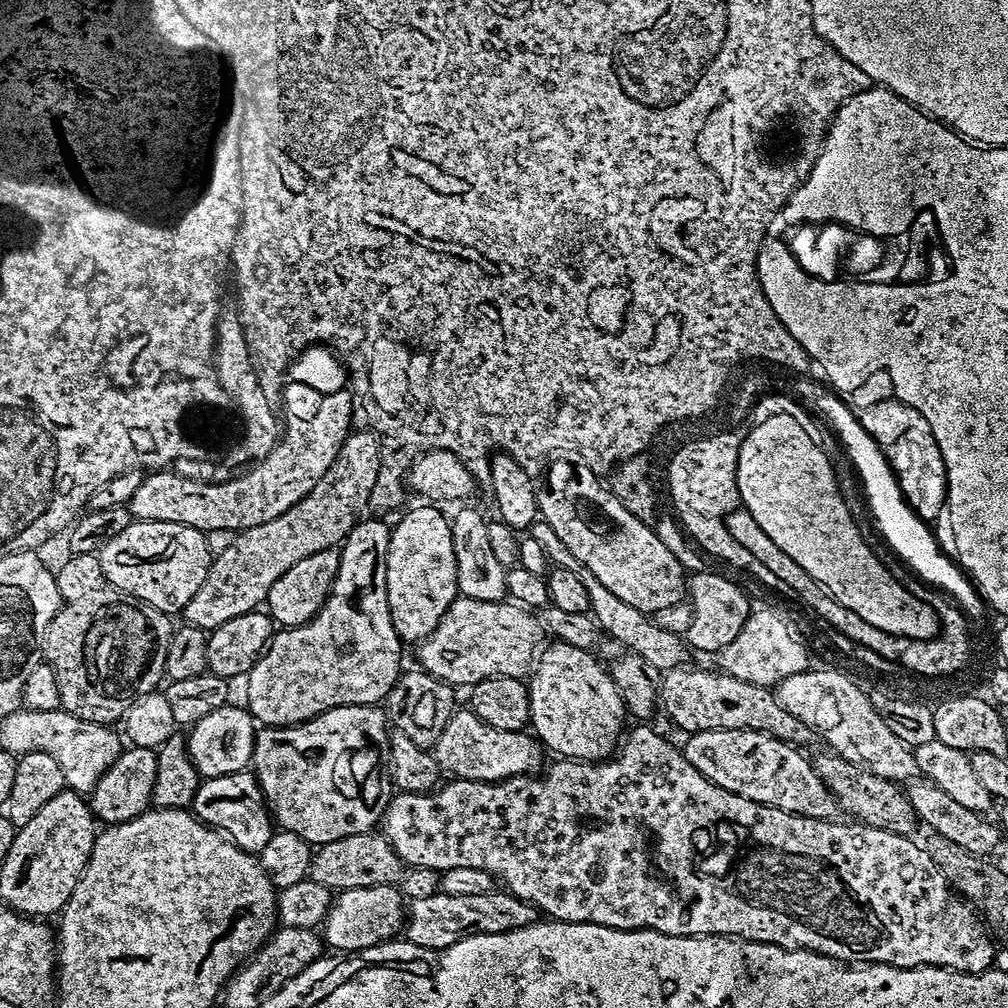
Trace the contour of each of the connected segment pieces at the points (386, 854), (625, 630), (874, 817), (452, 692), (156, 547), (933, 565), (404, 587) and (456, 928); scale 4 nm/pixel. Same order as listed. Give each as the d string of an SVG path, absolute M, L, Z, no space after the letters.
M373 830L319 845L311 857L310 878L331 890L343 890L383 884L396 886L404 879L405 871L406 865L394 846L379 831Z
M579 569L577 576L587 592L589 611L603 633L608 632L627 651L638 653L655 671L672 671L673 668L679 667L685 661L683 658L686 646L679 635L660 627L657 621L654 621L649 615L630 606L622 598L618 598L589 571Z
M833 752L815 757L816 772L822 777L823 782L836 797L839 807L850 812L857 821L872 825L878 829L890 830L900 836L909 836L915 833L916 824L920 819L916 814L913 804L909 801L907 793L899 783L882 778L868 769L854 764L848 759L843 759Z
M423 670L416 672L401 671L400 676L394 682L386 701L386 715L391 727L395 731L406 734L414 746L425 750L435 749L438 738L450 722L453 712L457 711L457 689L447 684L445 680L439 680Z
M137 519L105 542L98 555L100 571L111 587L165 614L183 613L194 594L198 594L202 582L206 582L213 557L205 533L196 528L178 522Z
M832 390L825 391L824 404L832 404L832 416L827 419L827 423L831 427L836 427L836 432L840 435L840 440L844 443L844 448L848 451L848 456L852 459L852 464L856 467L861 482L864 483L864 492L868 495L868 508L872 511L872 516L876 519L876 524L880 527L885 542L926 583L933 584L934 587L941 588L944 592L949 592L961 604L957 605L969 617L982 615L984 608L986 612L985 601L977 592L975 584L972 583L959 563L949 553L948 557L940 549L939 542L932 537L932 532L928 529L931 527L916 515L915 508L908 503L904 493L900 491L900 485L896 482L896 476L892 473L892 468L888 465L884 452L876 445L876 439L860 424L859 415L855 411L851 412L843 404L843 399Z
M436 506L428 508L412 508L400 521L396 528L391 529L392 537L386 558L386 594L390 606L390 618L394 622L394 630L401 641L419 642L425 640L440 624L440 620L448 612L457 598L456 587L456 559L454 558L454 544L452 542L452 526L447 515L443 516Z
M439 890L432 896L418 898L407 905L402 936L414 946L439 950L454 946L468 936L502 934L525 928L537 923L537 920L538 909L535 905L507 890L478 894L450 894Z

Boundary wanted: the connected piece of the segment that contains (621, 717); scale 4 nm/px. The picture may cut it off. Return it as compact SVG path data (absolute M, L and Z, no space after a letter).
M559 642L550 644L552 645L548 649L545 647L539 653L538 663L527 681L531 731L545 749L552 751L553 748L554 751L560 752L556 754L564 758L581 762L599 762L611 757L625 731L626 709L609 669L607 667L599 668L596 665L595 655L591 651Z

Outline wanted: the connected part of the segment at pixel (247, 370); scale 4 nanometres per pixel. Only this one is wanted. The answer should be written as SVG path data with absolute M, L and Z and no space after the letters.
M223 309L216 322L216 342L213 345L213 373L214 378L219 382L224 390L226 390L229 399L233 405L237 406L238 412L242 418L242 436L238 442L227 452L226 464L230 468L243 467L246 459L248 462L261 460L269 454L274 448L280 437L280 425L276 420L276 416L272 410L273 403L265 396L265 391L262 390L261 384L257 380L257 374L252 364L251 348L245 340L244 328L241 326L239 313L235 310Z

